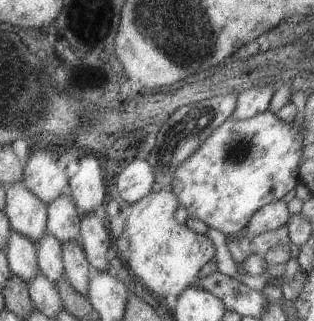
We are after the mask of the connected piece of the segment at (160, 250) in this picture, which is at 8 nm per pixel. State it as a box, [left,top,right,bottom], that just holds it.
[120,188,215,299]

